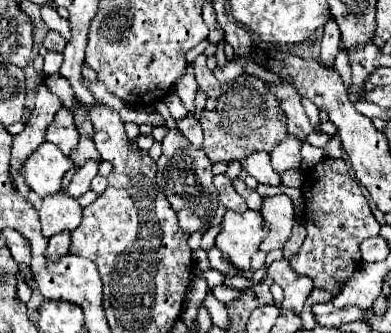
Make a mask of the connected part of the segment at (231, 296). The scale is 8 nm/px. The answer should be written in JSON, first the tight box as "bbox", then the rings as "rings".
{"bbox":[210,284,239,304],"rings":[[[224,284],[210,288],[210,294],[214,294],[214,296],[224,304],[230,303],[239,296],[237,289],[228,288],[228,286],[224,286]]]}

